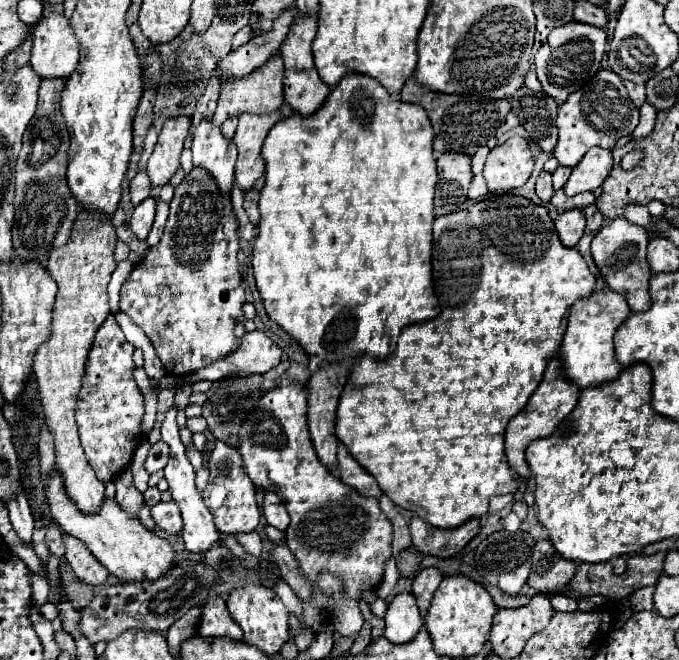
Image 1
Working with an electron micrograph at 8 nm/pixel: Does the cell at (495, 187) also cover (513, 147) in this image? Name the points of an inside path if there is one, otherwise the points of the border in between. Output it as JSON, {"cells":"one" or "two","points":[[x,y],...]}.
{"cells":"one","points":[[505,170]]}

